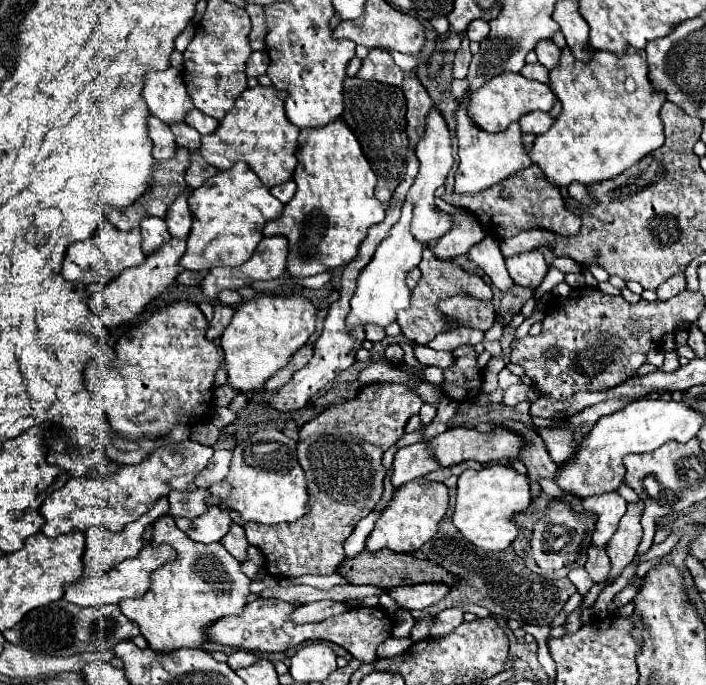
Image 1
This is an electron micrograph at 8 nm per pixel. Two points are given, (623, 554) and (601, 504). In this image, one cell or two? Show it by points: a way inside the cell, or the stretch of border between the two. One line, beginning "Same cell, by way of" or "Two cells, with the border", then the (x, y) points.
Two cells, with the border (605, 550), (611, 537), (617, 532), (619, 521), (627, 512), (628, 504)

